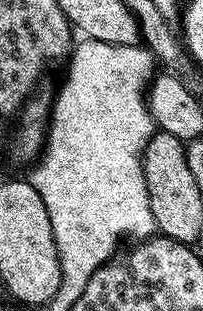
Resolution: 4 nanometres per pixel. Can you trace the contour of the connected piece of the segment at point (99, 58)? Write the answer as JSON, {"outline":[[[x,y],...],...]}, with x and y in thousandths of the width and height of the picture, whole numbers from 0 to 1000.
{"outline":[[[448,129],[360,158],[340,206],[345,248],[266,334],[266,389],[246,412],[236,399],[217,486],[167,531],[192,527],[138,556],[138,576],[197,637],[217,637],[217,662],[256,714],[256,752],[305,846],[300,936],[384,945],[424,923],[443,884],[547,833],[542,807],[596,759],[739,765],[764,756],[749,662],[734,659],[719,605],[709,492],[768,421],[724,318],[729,273],[768,232],[768,196],[714,148]]]}

